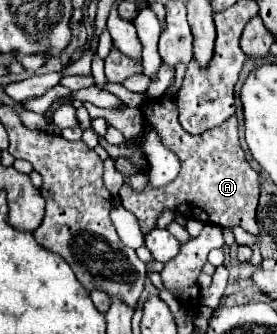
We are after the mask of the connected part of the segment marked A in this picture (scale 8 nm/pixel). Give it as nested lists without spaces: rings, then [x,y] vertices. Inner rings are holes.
[[[174,96],[146,98],[140,106],[144,116],[144,124],[152,126],[160,136],[162,144],[174,152],[180,160],[180,172],[176,180],[172,180],[164,188],[154,188],[148,184],[142,192],[136,192],[128,186],[128,182],[120,190],[120,202],[126,210],[130,210],[138,222],[142,234],[148,234],[156,228],[156,222],[164,210],[178,212],[186,218],[200,220],[204,224],[214,224],[220,228],[244,228],[246,232],[258,236],[256,224],[256,208],[258,208],[258,174],[246,160],[246,154],[238,140],[238,120],[232,116],[222,126],[206,130],[204,134],[192,136],[178,122],[178,106]]]

